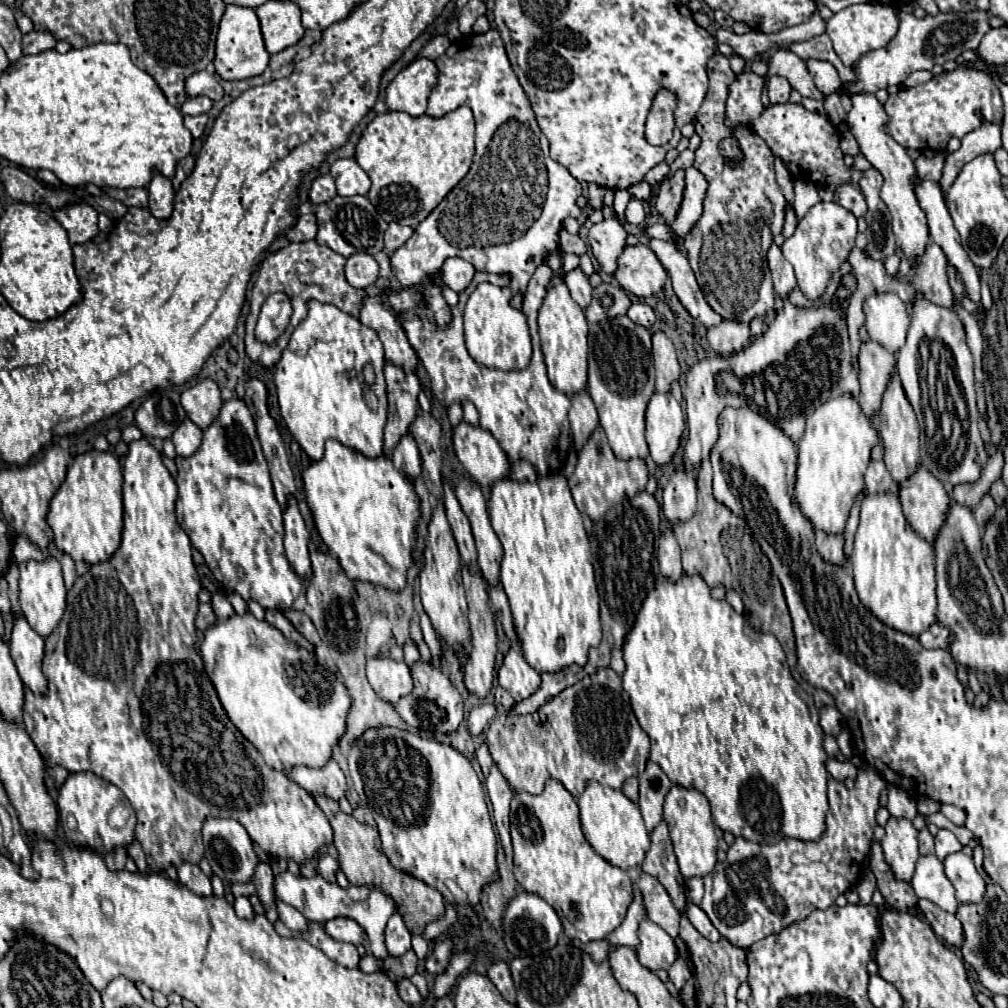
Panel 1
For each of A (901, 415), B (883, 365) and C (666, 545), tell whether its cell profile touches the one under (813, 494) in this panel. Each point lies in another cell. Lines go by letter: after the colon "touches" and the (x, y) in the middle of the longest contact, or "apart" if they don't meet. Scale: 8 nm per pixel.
A: touches (878, 434)
B: touches (862, 409)
C: apart

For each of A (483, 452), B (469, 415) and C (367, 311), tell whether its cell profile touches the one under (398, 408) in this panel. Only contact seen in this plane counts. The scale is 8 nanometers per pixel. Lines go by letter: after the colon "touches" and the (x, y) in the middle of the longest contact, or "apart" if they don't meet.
A: apart
B: apart
C: touches (400, 366)

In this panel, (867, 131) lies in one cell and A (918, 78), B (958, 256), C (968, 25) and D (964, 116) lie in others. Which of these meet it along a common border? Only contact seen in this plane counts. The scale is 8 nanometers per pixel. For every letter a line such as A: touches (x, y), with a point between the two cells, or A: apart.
A: apart
B: touches (920, 207)
C: touches (864, 91)
D: touches (888, 130)

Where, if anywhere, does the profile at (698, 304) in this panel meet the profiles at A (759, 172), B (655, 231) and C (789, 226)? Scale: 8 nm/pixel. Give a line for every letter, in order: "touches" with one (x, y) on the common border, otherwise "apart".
A: touches (698, 285)
B: touches (662, 239)
C: apart

